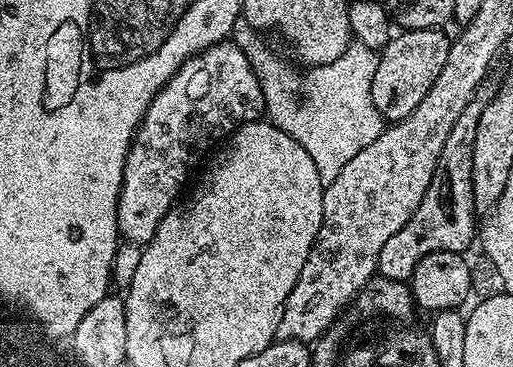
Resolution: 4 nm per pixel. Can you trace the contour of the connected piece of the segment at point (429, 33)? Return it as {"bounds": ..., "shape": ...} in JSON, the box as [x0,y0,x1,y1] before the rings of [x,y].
{"bounds":[371,29,451,123],"shape":[[[407,29],[398,34],[398,37],[397,34],[390,36],[384,49],[380,50],[375,79],[371,83],[371,99],[382,118],[389,123],[402,121],[404,117],[411,115],[411,111],[415,111],[415,107],[419,107],[419,103],[423,103],[423,95],[431,91],[431,83],[439,79],[439,71],[443,71],[447,63],[451,44],[450,38],[445,38],[441,29]]]}

